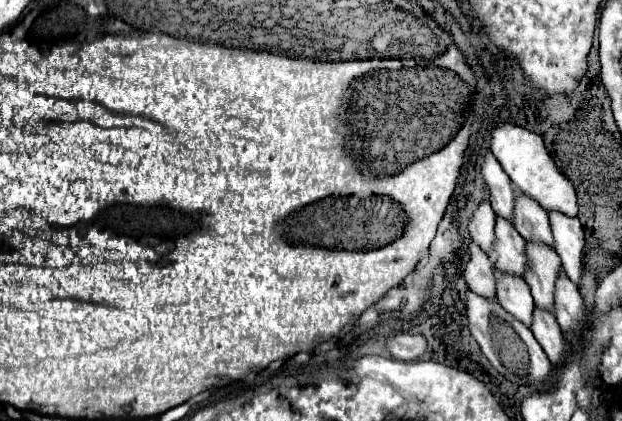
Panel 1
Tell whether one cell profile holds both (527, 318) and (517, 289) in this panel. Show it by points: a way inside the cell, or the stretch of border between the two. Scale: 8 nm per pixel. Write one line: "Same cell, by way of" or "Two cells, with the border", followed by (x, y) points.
Same cell, by way of (521, 304)

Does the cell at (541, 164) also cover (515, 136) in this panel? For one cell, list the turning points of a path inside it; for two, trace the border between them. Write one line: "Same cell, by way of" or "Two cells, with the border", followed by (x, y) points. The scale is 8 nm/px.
Same cell, by way of (524, 155)

